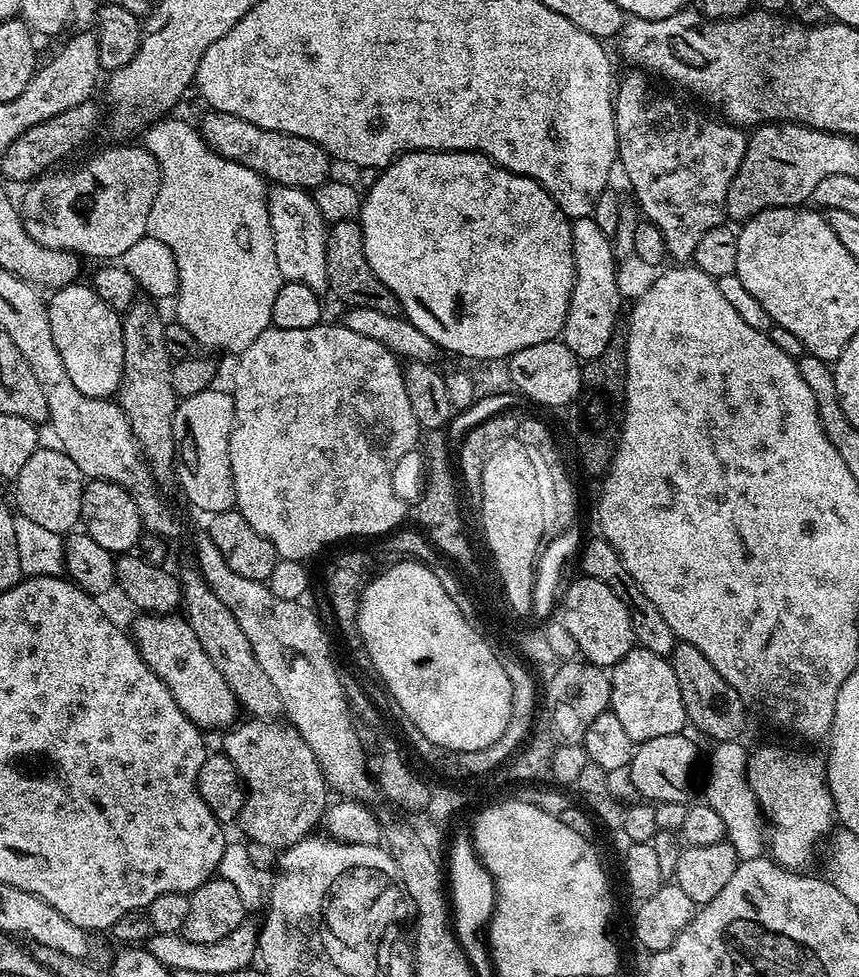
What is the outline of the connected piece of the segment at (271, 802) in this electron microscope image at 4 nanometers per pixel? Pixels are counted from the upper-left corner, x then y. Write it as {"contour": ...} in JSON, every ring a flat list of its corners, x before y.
{"contour":[[268,718,260,720,244,720,231,725,223,733,223,755,234,762,240,779,244,781,244,808,240,812,238,828,241,828,250,839,264,848,283,850,305,839,323,821,325,809,330,804,330,789,324,771,320,769,314,750,310,750,307,742,296,733,296,729,287,723,273,722]]}

